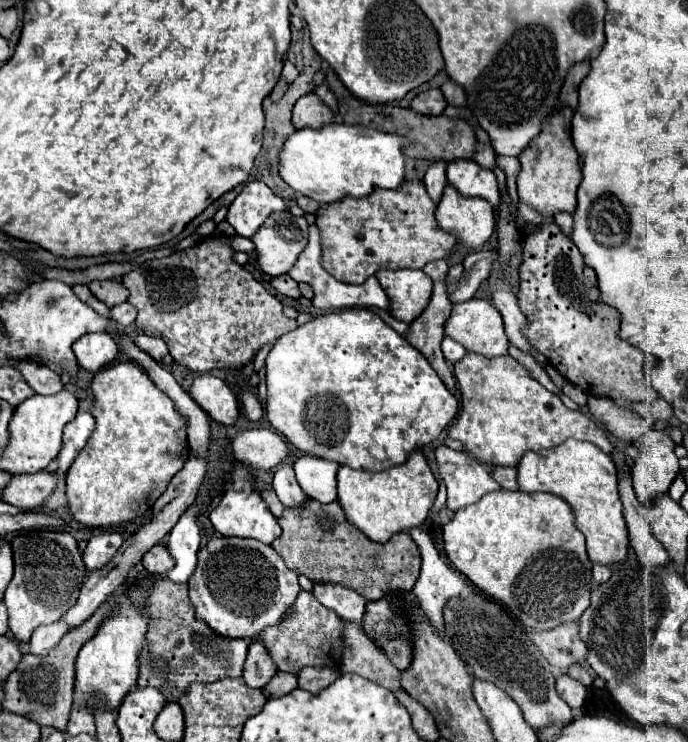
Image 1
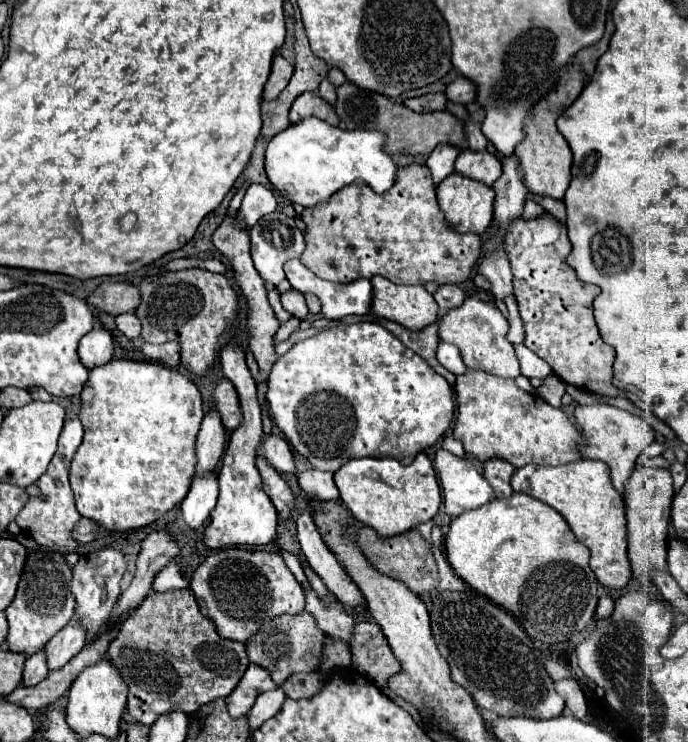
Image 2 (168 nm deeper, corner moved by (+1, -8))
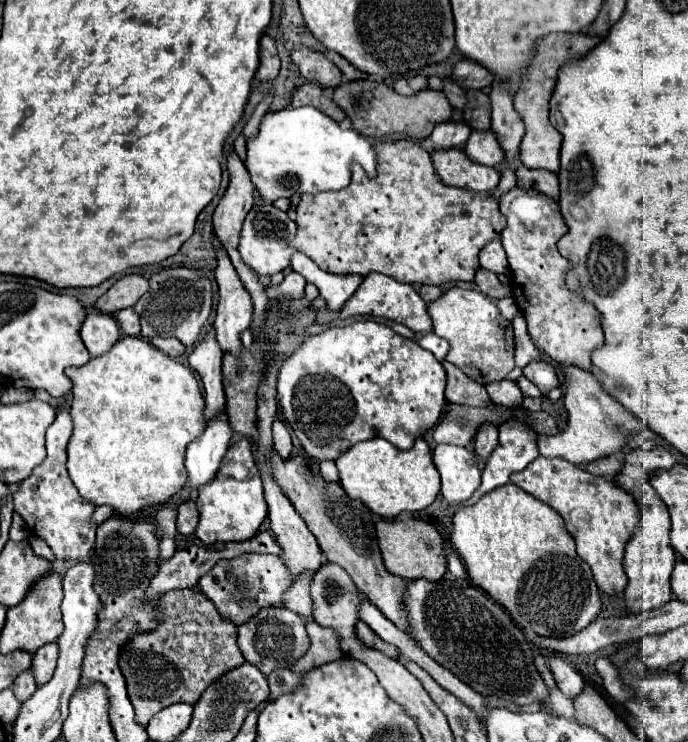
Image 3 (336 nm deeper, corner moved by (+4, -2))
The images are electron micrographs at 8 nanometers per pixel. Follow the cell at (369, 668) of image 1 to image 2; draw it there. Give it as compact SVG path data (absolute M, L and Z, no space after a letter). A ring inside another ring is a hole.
M313 588L305 590L305 610L313 614L317 626L331 638L341 638L345 642L351 642L355 616L349 614L341 604L331 602L323 604L323 600L315 594Z

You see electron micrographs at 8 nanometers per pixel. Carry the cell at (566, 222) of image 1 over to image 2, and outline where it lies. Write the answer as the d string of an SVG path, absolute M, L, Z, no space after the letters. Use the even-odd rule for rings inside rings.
M529 194L529 198L533 202L537 202L539 206L545 208L545 212L549 212L551 216L555 216L559 222L565 222L565 204L563 200L555 200L555 198L543 198L539 194Z

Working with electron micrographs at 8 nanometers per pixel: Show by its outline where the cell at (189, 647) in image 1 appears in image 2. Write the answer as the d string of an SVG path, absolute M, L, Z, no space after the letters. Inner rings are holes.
M169 590L163 594L151 592L137 608L137 612L123 622L119 636L111 642L107 650L107 656L119 670L123 682L127 682L129 716L147 726L151 726L159 718L159 712L153 710L153 704L157 700L169 702L175 710L191 714L193 710L199 710L207 702L229 696L237 686L237 682L241 680L241 674L249 666L245 644L221 638L217 634L215 624L211 624L211 620L201 614L199 604L191 590Z

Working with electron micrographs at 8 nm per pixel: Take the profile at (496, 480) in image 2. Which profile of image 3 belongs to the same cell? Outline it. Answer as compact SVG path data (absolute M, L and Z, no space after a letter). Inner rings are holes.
M484 422L482 428L476 432L476 438L474 438L476 458L480 458L482 462L488 462L488 458L496 446L498 446L498 428L494 424Z

